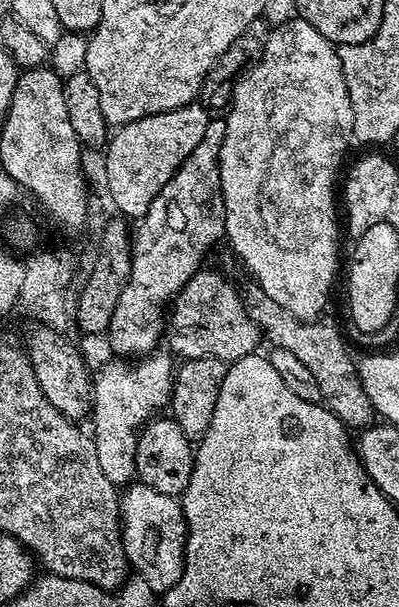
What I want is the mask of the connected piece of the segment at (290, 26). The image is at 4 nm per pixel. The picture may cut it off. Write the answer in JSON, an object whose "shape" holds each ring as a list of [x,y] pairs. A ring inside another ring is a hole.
{"shape":[[[292,18],[286,24],[281,24],[278,28],[274,27],[270,31],[267,38],[267,46],[263,50],[263,58],[259,58],[259,62],[253,69],[246,74],[241,81],[235,86],[233,91],[233,99],[228,105],[227,113],[224,117],[225,122],[225,137],[223,138],[223,146],[221,147],[221,189],[223,190],[223,202],[227,210],[227,218],[225,219],[225,235],[227,244],[233,247],[233,252],[249,267],[249,272],[254,276],[256,287],[263,290],[263,294],[267,294],[267,298],[271,298],[271,302],[275,302],[283,310],[287,310],[295,318],[300,320],[315,320],[318,319],[326,311],[325,303],[329,300],[329,291],[333,288],[333,279],[337,276],[337,220],[339,224],[339,204],[333,201],[333,183],[337,180],[337,167],[341,164],[341,159],[345,156],[345,151],[349,148],[349,140],[353,136],[353,111],[351,110],[351,98],[347,94],[347,84],[343,78],[343,66],[337,57],[337,48],[327,38],[323,38],[323,34],[319,34],[319,30],[315,30],[315,26],[311,26],[305,20],[300,18]]]}

